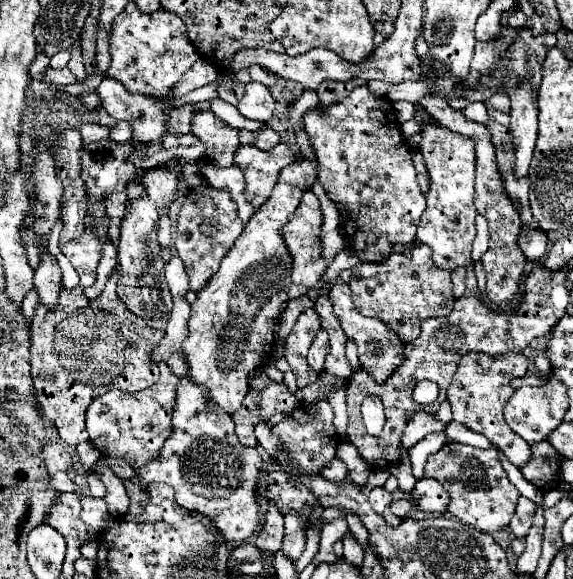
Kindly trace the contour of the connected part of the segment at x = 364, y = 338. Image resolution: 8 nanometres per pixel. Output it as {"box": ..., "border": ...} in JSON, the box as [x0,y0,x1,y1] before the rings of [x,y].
{"box":[329,283,405,383],"border":[[[335,283],[331,287],[331,291],[329,291],[329,299],[333,303],[337,319],[341,321],[345,337],[357,345],[361,369],[365,369],[377,383],[385,383],[385,379],[389,379],[389,375],[393,375],[393,371],[403,363],[403,347],[405,347],[405,343],[393,331],[389,331],[389,327],[385,327],[379,319],[363,317],[353,307],[351,289],[349,289],[347,283]]]}

